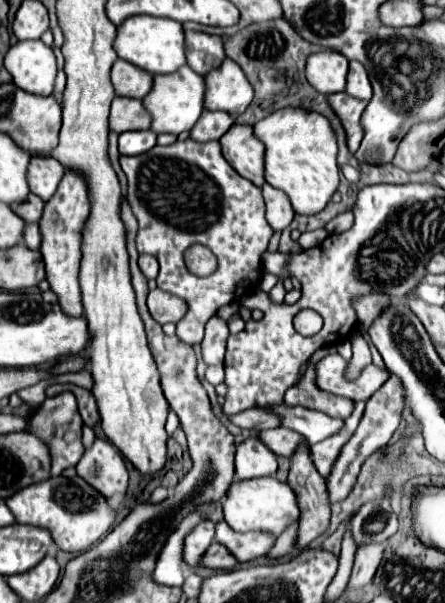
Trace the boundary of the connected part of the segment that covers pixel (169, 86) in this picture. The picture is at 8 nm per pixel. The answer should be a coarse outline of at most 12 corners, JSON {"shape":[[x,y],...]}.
{"shape":[[188,65],[156,75],[142,99],[152,131],[190,131],[204,111],[204,77]]}

